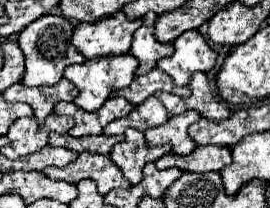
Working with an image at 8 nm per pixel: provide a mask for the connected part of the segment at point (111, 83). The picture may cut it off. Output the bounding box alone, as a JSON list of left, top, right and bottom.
[65,53,139,111]

